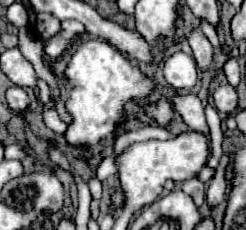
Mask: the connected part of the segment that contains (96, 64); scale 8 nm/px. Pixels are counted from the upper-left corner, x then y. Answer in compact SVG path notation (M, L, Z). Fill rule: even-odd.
M105 40L81 42L65 68L65 78L71 86L71 96L67 98L65 106L73 116L73 124L69 124L65 132L65 140L73 146L83 146L83 156L87 160L91 158L91 148L101 138L121 130L123 116L127 116L125 104L147 100L155 92L155 82L145 76L137 64L133 64L125 54L121 54Z

